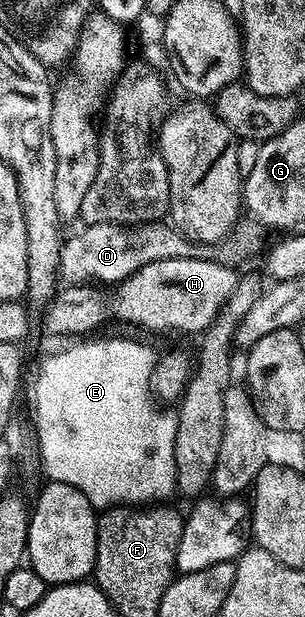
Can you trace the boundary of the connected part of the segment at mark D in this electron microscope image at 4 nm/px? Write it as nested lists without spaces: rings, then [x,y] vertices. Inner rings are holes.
[[[160,222],[140,224],[136,230],[129,230],[122,224],[92,223],[83,231],[64,240],[59,253],[57,268],[60,280],[66,286],[81,287],[92,283],[118,284],[153,261],[169,260],[173,257],[190,254],[190,246],[180,234],[174,233],[170,226]],[[133,231],[137,231],[137,234]],[[173,233],[175,236],[173,236]]]

